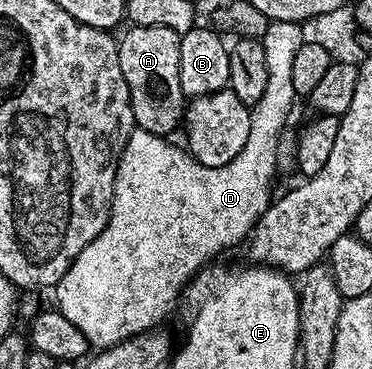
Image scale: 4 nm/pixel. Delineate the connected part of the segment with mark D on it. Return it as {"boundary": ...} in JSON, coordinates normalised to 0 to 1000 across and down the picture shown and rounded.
{"boundary":[[[723,60],[712,95],[696,111],[707,154],[718,160],[718,238],[704,266],[675,293],[675,358],[653,412],[589,455],[556,455],[524,434],[505,404],[462,396],[452,371],[411,366],[401,355],[360,347],[325,415],[309,477],[304,550],[277,629],[185,718],[185,732],[153,762],[151,837],[202,889],[223,900],[242,940],[306,938],[331,921],[387,905],[435,881],[476,805],[530,751],[532,740],[575,707],[581,688],[616,678],[661,653],[685,607],[718,575],[737,534],[734,480],[750,463],[745,404],[755,363],[780,339],[777,306],[788,274],[801,274],[793,249],[793,141],[823,114],[825,92],[793,60]]]}

